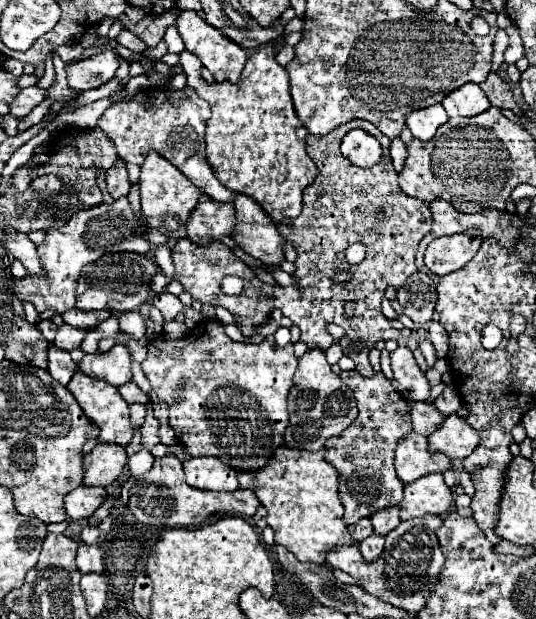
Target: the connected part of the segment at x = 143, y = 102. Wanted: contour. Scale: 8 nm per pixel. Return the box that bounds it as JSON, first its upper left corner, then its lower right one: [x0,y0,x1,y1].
[97,87,235,201]

